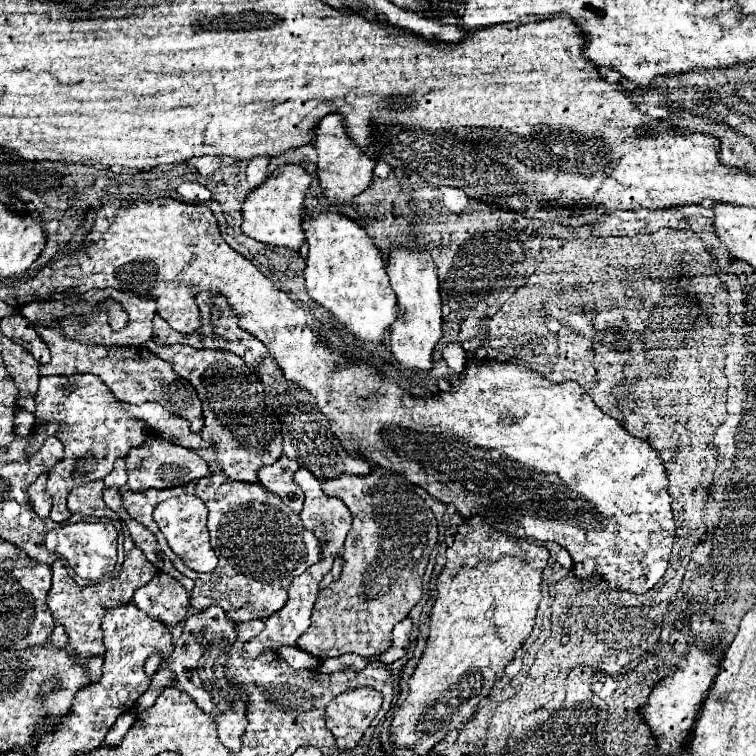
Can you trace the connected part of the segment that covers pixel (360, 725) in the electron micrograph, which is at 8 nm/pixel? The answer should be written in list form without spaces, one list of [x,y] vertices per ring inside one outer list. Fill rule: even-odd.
[[[354,688],[340,694],[326,708],[326,726],[336,736],[340,750],[352,750],[362,740],[382,706],[382,694],[374,688]]]

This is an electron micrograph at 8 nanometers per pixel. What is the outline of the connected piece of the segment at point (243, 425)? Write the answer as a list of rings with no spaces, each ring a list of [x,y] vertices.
[[[146,340],[146,346],[150,352],[154,352],[158,358],[166,360],[172,364],[174,372],[178,376],[182,376],[184,380],[188,380],[200,400],[202,400],[202,408],[204,408],[204,428],[202,428],[202,438],[216,442],[214,450],[218,454],[220,466],[222,470],[232,478],[232,480],[246,480],[246,482],[256,482],[256,472],[260,466],[266,464],[274,464],[280,454],[282,454],[282,434],[280,434],[280,422],[276,418],[276,414],[272,412],[270,404],[268,404],[268,396],[264,392],[264,384],[258,380],[256,374],[250,372],[250,368],[242,362],[242,358],[238,358],[236,354],[228,352],[228,350],[196,350],[196,348],[186,348],[180,344],[174,346],[158,346],[152,340]]]

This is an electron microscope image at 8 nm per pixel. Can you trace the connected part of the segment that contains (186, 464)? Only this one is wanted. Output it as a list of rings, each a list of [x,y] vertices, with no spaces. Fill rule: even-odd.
[[[162,438],[148,440],[146,448],[134,448],[126,456],[126,466],[128,466],[128,488],[132,492],[144,492],[150,488],[180,486],[190,480],[202,478],[202,476],[206,476],[206,472],[210,472],[208,464],[196,452],[176,446],[176,444],[170,444],[168,440],[162,440]],[[138,462],[140,462],[140,468],[138,468]]]

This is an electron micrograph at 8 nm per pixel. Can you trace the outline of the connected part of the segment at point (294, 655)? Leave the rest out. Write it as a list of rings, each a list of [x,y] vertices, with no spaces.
[[[282,646],[278,650],[278,654],[296,670],[302,670],[302,668],[316,668],[318,666],[318,660],[312,658],[308,652],[302,652],[298,646]]]

